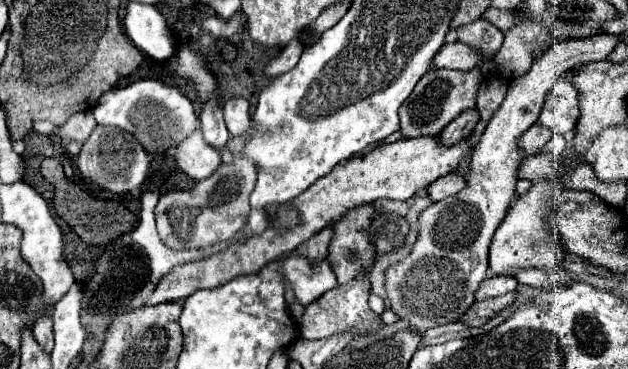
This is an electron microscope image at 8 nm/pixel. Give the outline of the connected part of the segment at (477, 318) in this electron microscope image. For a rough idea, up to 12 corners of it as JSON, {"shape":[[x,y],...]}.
{"shape":[[517,290],[475,302],[461,318],[469,326],[483,326],[511,306]]}

